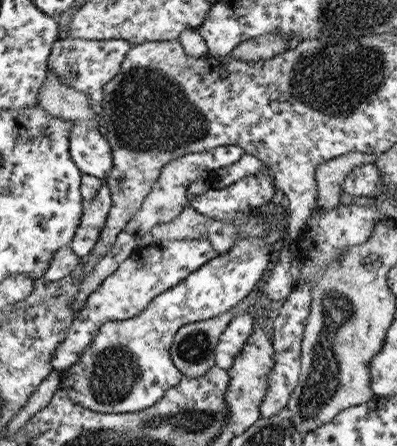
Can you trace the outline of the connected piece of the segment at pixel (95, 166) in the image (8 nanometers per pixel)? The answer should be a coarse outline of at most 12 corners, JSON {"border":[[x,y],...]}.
{"border":[[77,123],[69,153],[79,171],[103,181],[113,167],[110,143]]}

